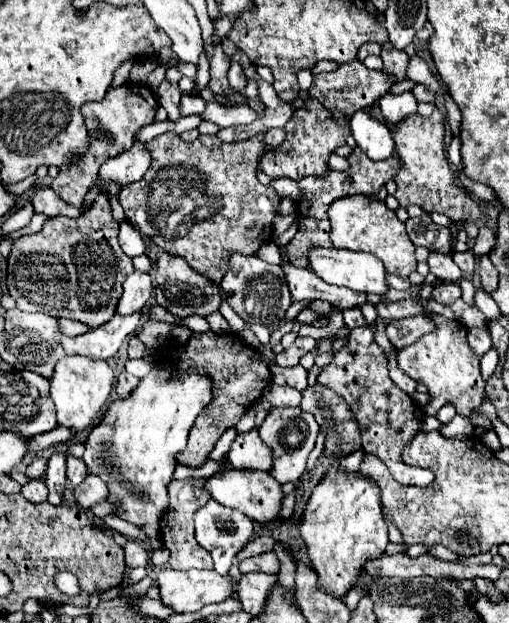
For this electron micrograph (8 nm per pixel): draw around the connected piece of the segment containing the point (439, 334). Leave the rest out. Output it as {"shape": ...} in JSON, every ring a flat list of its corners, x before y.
{"shape":[[429,313,429,317,433,319,435,329,429,335,421,335,421,339,417,339,417,343,413,343,397,353,399,369,403,373,407,373,409,377,413,377,417,383,427,385,431,399,425,406,422,406,426,416,437,415,437,411,445,403,451,403,451,405,455,405,457,413,469,417,473,425,491,429,491,423,485,415,479,415,475,419,471,417,471,411,473,409,479,411,481,399,485,397,485,381,479,371,479,359,473,355,473,351,467,345,467,329,455,319,445,319,435,313]]}

